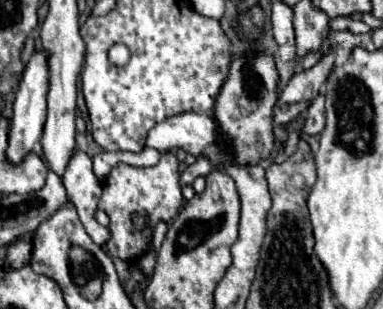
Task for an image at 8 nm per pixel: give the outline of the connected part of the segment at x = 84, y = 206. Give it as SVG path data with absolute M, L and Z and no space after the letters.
M75 149L61 179L69 199L77 207L79 219L85 225L87 233L93 237L93 241L103 245L109 239L109 229L101 227L93 217L97 211L97 201L101 197L101 181L93 173L91 157L81 149Z

